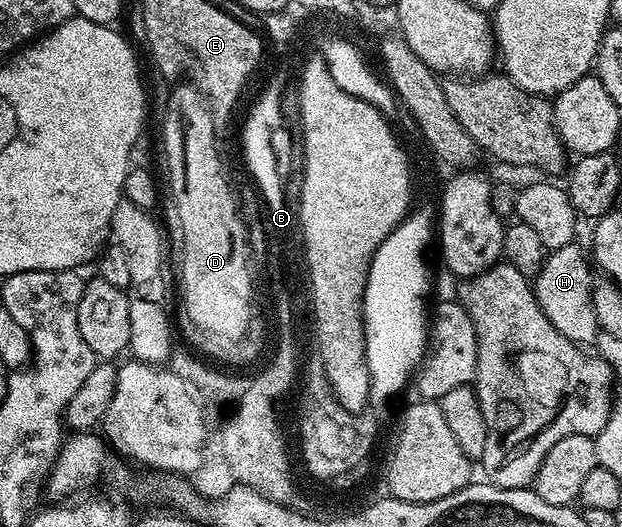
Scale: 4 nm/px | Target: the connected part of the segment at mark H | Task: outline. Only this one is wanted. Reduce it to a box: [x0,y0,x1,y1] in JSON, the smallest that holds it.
[533,244,600,344]

